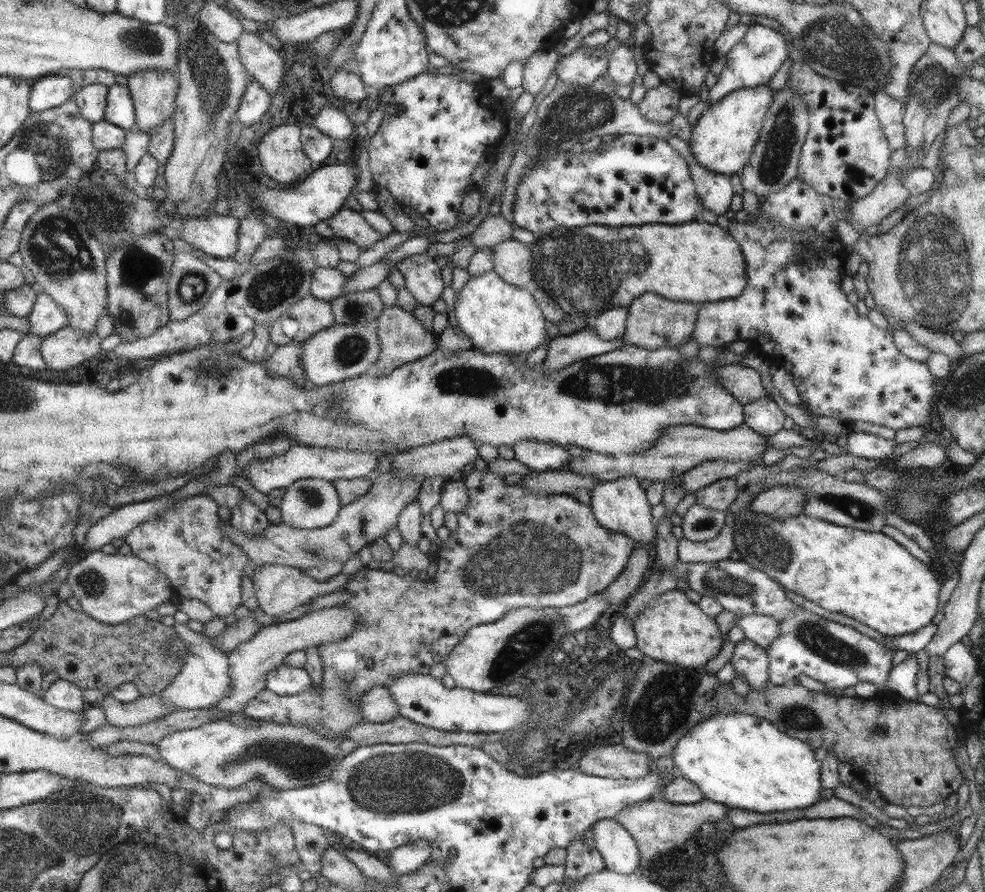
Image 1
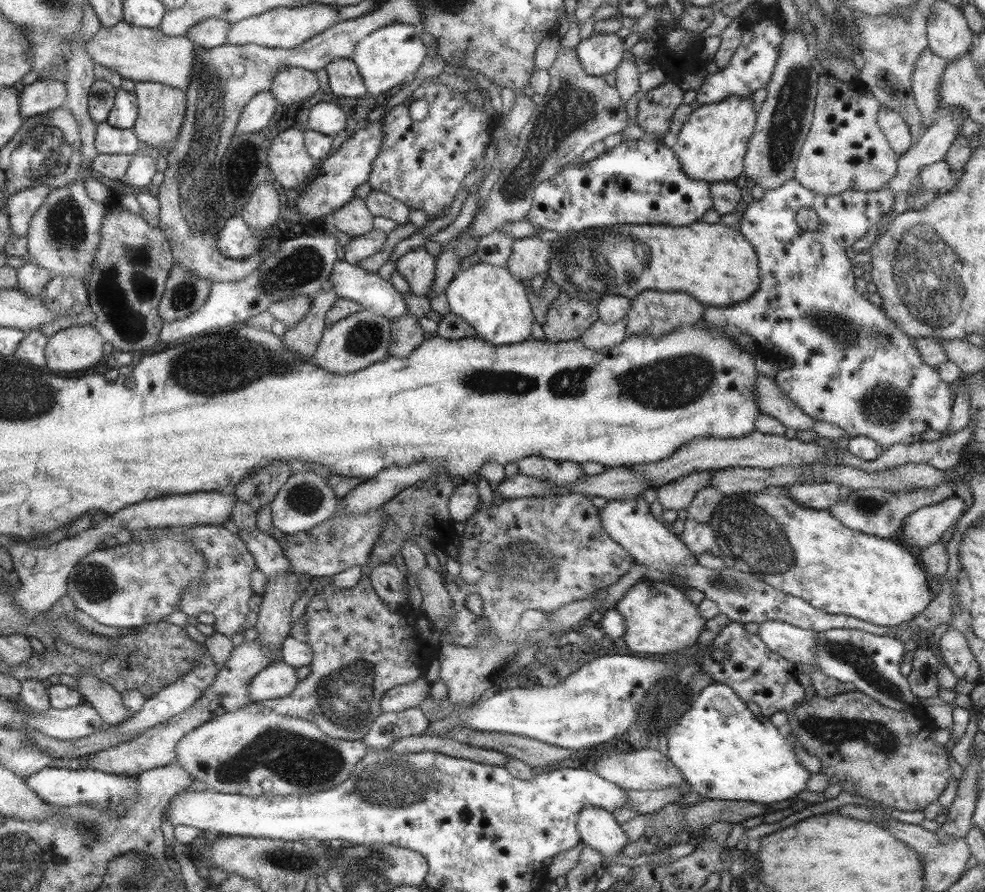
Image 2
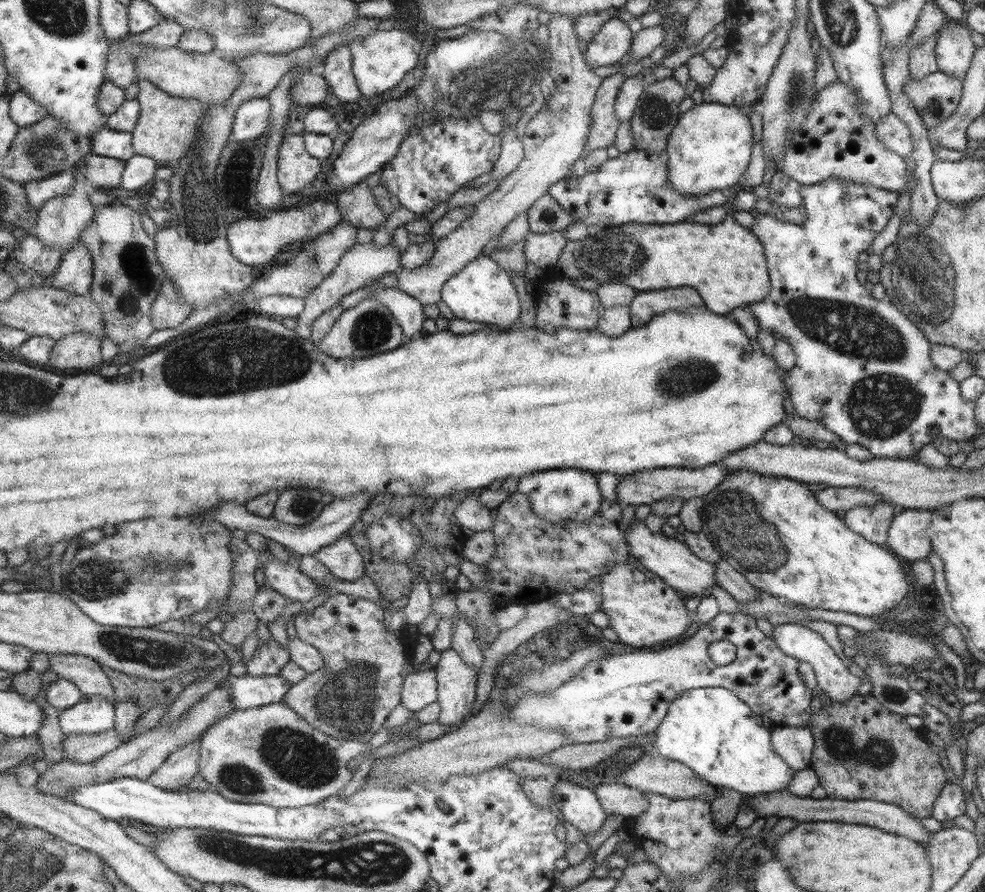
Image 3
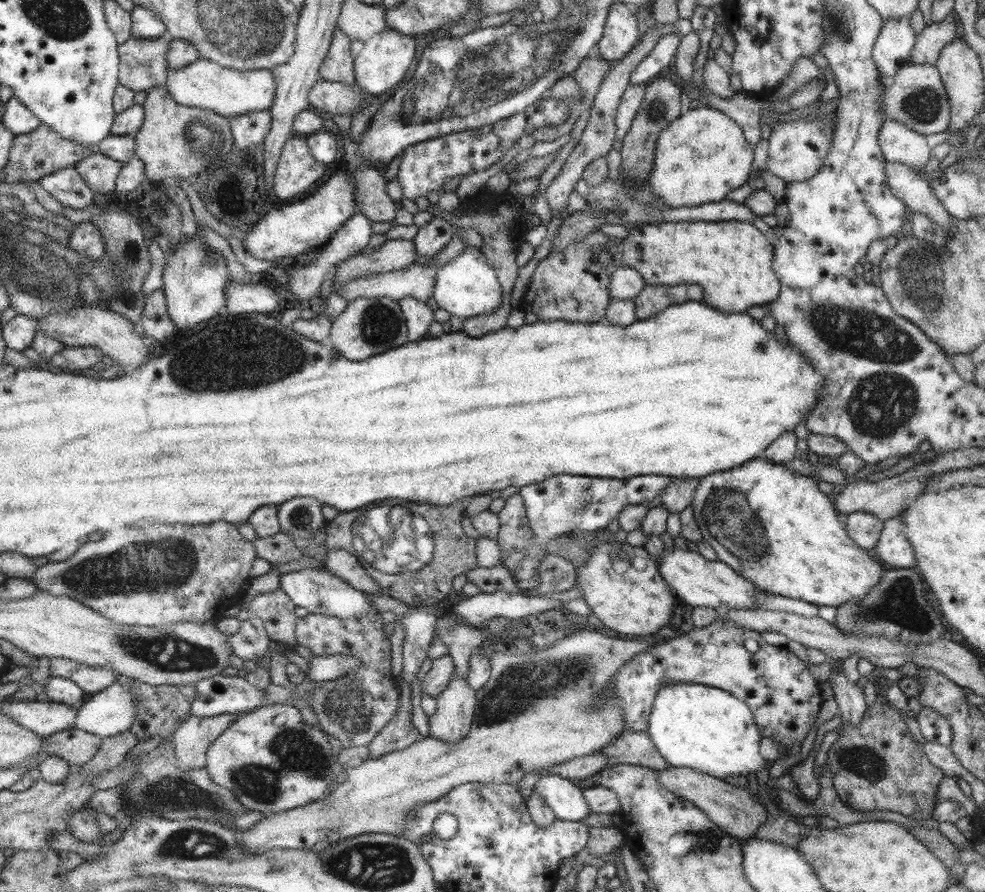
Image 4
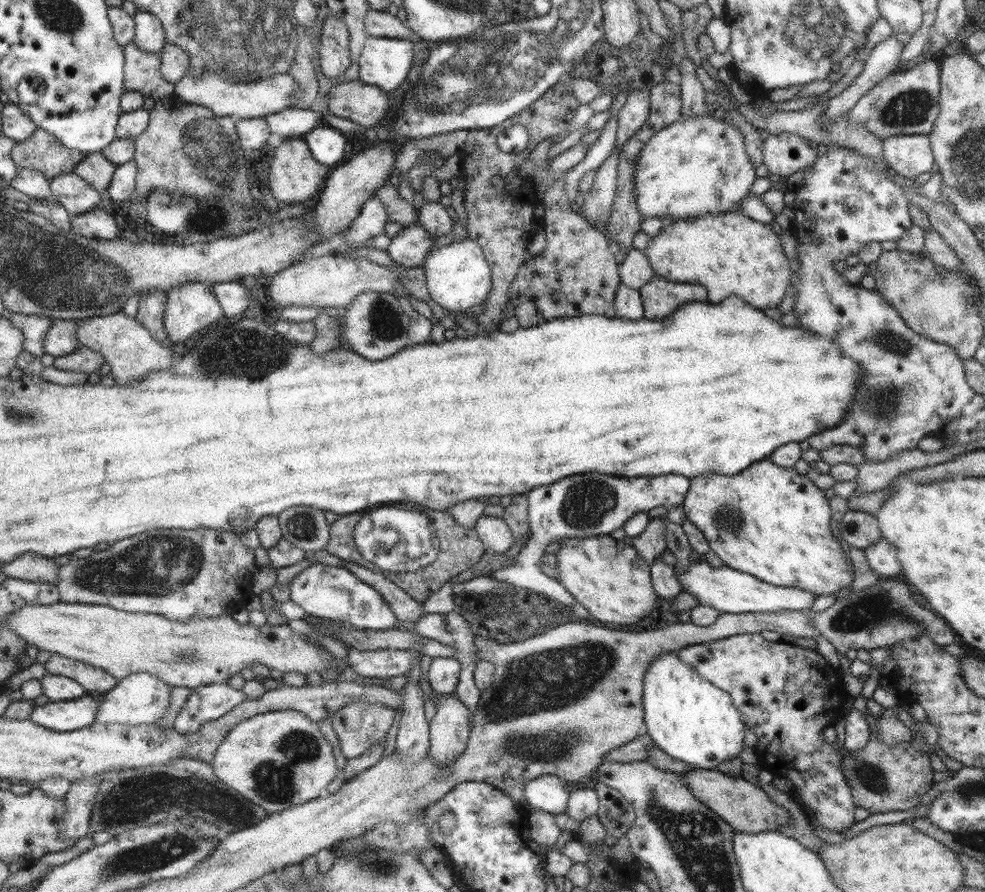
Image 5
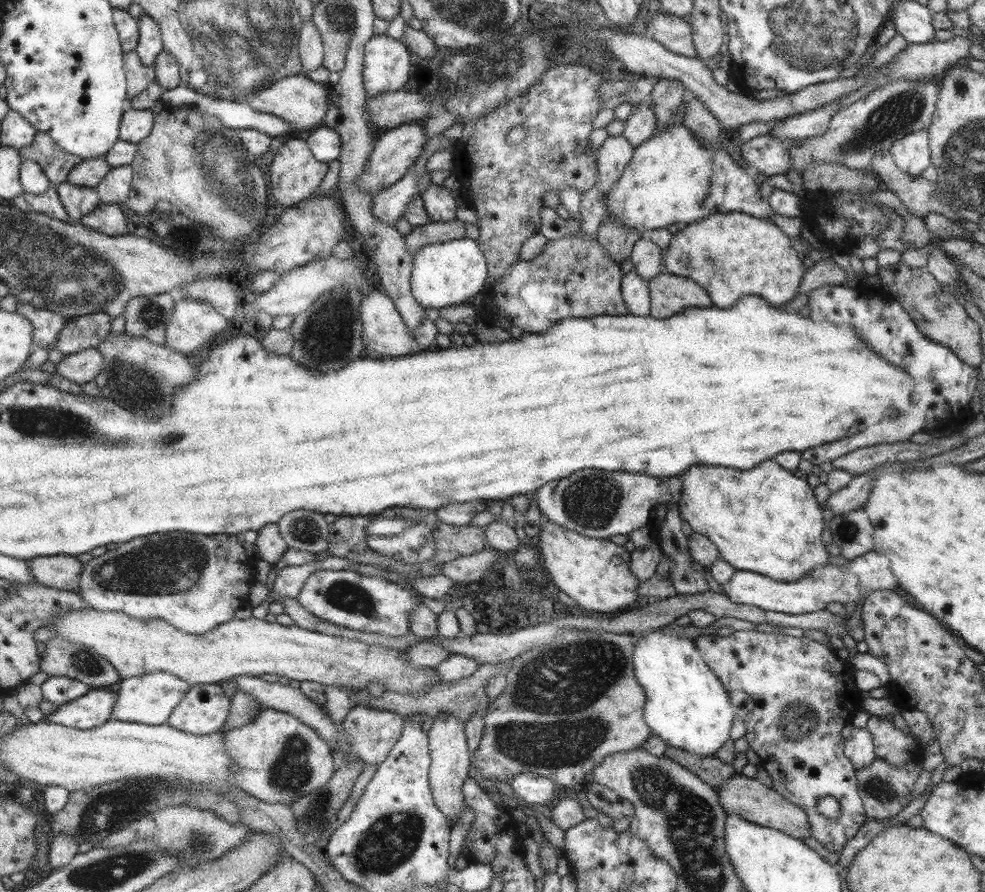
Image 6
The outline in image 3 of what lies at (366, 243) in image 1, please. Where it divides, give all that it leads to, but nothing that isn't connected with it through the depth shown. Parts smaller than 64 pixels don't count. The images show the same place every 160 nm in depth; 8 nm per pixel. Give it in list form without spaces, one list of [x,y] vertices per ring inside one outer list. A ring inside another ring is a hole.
[[[365,181],[337,194],[337,211],[342,216],[342,221],[349,223],[353,228],[373,230],[385,222],[386,217],[375,205],[371,189]]]

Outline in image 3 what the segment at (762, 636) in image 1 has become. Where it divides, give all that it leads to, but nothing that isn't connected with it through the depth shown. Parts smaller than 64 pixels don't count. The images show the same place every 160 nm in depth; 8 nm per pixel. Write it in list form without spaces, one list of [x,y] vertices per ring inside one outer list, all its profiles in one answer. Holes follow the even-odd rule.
[[[779,624],[773,628],[772,639],[783,654],[799,663],[806,662],[811,666],[815,673],[817,689],[820,689],[831,701],[843,702],[857,694],[857,687],[861,684],[861,680],[849,674],[846,664],[835,656],[817,632],[812,632],[801,625]]]

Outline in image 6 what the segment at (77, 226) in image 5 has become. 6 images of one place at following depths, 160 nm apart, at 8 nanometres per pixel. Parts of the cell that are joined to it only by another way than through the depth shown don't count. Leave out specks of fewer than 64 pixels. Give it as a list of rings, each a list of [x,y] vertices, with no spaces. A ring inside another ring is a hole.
[[[103,203],[95,212],[80,221],[87,228],[97,230],[107,236],[121,236],[127,234],[127,216],[123,214],[121,206]]]

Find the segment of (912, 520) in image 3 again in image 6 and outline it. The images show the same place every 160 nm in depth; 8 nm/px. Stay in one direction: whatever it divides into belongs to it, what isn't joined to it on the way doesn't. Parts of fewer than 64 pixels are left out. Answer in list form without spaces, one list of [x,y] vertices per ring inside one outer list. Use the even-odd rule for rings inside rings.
[[[870,551],[852,558],[846,567],[836,565],[818,566],[801,577],[797,582],[775,582],[762,574],[738,570],[733,572],[730,579],[721,585],[721,592],[735,604],[754,606],[763,611],[781,614],[809,614],[825,610],[829,602],[854,602],[872,590],[894,590],[897,579],[890,570],[890,562],[885,555]]]

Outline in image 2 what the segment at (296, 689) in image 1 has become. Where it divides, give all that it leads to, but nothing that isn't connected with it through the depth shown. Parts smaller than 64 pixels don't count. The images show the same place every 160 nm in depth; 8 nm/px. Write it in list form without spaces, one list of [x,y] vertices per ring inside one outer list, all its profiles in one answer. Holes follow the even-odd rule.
[[[282,661],[266,666],[261,671],[249,683],[252,702],[284,698],[293,692],[295,686],[298,685],[295,668]]]

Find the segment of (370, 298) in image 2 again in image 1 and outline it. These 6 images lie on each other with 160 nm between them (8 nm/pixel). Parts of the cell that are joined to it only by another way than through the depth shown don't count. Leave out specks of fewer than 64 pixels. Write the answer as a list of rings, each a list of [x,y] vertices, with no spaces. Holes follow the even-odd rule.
[[[315,267],[311,274],[308,294],[317,300],[329,302],[329,300],[345,294],[342,290],[345,288],[347,280],[349,278],[342,276],[335,268]]]

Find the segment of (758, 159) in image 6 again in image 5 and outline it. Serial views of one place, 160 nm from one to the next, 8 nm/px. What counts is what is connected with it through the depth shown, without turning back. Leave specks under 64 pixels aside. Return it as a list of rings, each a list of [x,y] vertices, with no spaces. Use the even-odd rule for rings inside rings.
[[[783,133],[769,135],[761,144],[761,152],[762,164],[771,176],[789,177],[805,171],[814,165],[818,158],[808,140]]]

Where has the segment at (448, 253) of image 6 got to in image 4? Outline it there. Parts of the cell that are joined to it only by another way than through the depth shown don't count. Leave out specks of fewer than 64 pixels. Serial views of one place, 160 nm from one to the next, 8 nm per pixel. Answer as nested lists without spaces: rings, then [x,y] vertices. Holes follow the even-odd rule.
[[[468,246],[464,252],[448,260],[443,267],[439,267],[435,275],[433,300],[438,308],[442,308],[451,316],[468,320],[471,317],[491,314],[496,308],[500,308],[503,291],[482,251]]]

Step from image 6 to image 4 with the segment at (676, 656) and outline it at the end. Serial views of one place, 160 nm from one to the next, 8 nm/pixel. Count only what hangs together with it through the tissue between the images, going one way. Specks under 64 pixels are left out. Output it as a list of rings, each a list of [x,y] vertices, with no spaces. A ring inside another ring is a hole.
[[[669,683],[655,693],[652,712],[648,717],[646,733],[656,746],[657,753],[665,763],[675,768],[689,768],[715,778],[744,776],[755,774],[767,767],[767,760],[759,754],[759,741],[762,735],[754,722],[754,714],[741,699],[734,698],[718,687],[709,687],[697,683]]]

